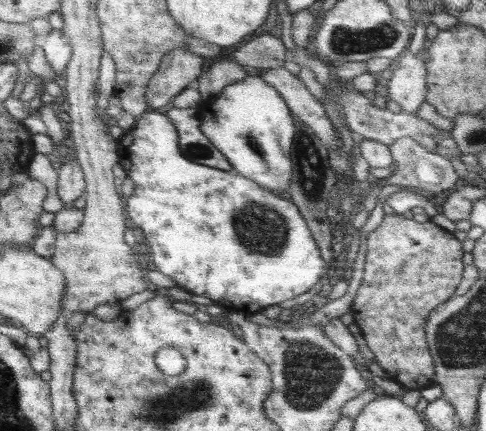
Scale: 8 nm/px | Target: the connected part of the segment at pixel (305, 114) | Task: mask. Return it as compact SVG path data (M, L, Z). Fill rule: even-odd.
M279 67L259 69L258 76L279 91L295 116L301 122L305 122L308 127L313 128L317 138L328 150L337 150L343 146L341 135L335 131L333 121L325 113L323 104L311 95L305 83L298 79L298 75L289 72L286 68Z

